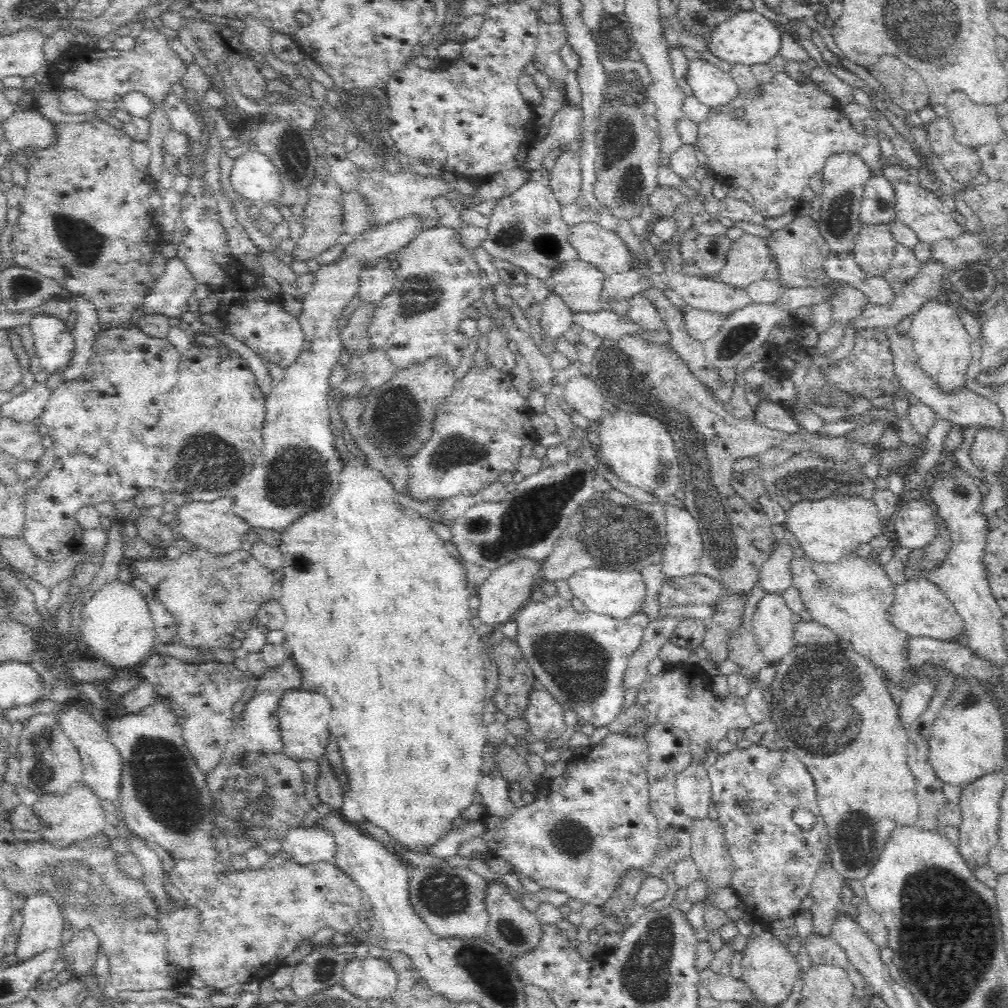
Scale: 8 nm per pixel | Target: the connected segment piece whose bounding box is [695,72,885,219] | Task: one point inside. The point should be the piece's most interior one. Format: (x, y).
(771, 144)

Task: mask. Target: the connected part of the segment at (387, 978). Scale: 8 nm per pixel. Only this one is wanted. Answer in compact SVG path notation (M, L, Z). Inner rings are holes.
M369 956L364 958L352 958L344 970L341 984L344 988L352 994L370 1000L378 998L382 1001L390 998L396 992L396 982L398 982L394 968L386 960L382 958L371 958Z

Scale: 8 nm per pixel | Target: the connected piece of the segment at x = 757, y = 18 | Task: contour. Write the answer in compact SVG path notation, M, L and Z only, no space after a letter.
M754 9L738 11L732 18L728 18L716 27L714 32L708 32L704 39L708 45L709 58L715 62L729 63L734 66L760 66L767 64L780 50L781 32L768 18L758 14Z

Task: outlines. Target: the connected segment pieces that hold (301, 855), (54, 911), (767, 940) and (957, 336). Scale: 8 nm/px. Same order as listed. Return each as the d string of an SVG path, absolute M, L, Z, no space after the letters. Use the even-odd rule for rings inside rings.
M316 826L294 827L281 842L282 850L301 865L319 862L332 863L336 854L336 843L328 831Z
M46 891L29 895L21 911L23 926L15 951L22 962L49 949L62 948L66 917L54 897Z
M760 927L748 939L744 956L740 962L743 968L743 978L754 991L755 1001L761 1001L766 1006L777 1006L790 996L794 984L798 982L797 958L790 953L788 946L772 933L770 927Z
M936 299L928 300L918 312L914 312L911 321L908 336L913 340L922 370L948 392L964 387L973 357L970 351L972 339L960 320L960 313L956 312L956 305L952 307Z

